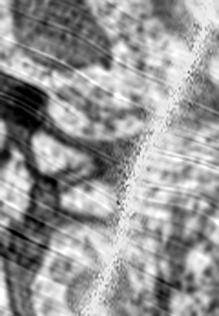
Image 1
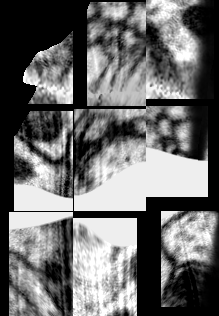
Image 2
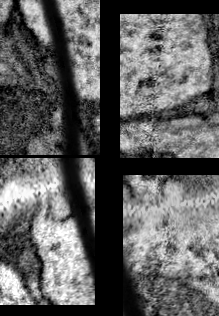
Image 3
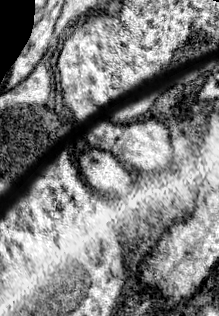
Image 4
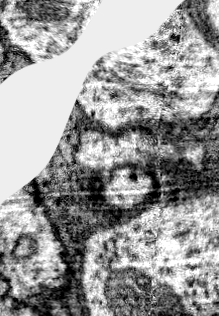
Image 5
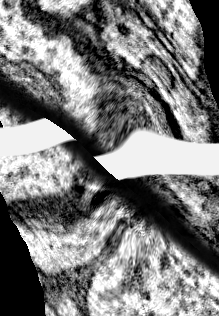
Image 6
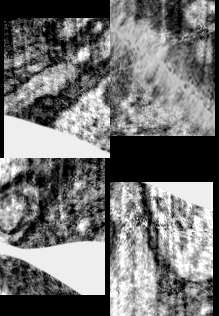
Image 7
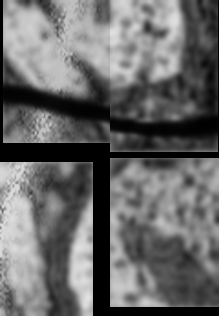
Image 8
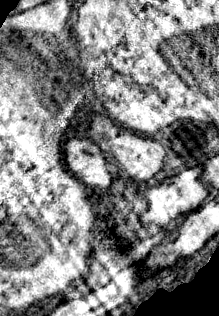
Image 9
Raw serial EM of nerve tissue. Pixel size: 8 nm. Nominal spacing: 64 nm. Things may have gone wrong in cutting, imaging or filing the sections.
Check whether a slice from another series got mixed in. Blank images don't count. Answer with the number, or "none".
2

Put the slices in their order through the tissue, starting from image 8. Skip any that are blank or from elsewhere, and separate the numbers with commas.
8, 3, 7, 6, 5, 4, 9, 1

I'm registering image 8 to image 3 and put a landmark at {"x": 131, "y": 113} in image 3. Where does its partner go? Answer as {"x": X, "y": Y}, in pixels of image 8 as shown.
{"x": 133, "y": 80}

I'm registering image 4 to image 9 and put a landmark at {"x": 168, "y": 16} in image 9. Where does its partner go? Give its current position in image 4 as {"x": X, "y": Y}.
{"x": 149, "y": 40}

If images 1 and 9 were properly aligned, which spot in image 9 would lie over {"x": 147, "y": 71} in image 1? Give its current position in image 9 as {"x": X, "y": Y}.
{"x": 124, "y": 28}

